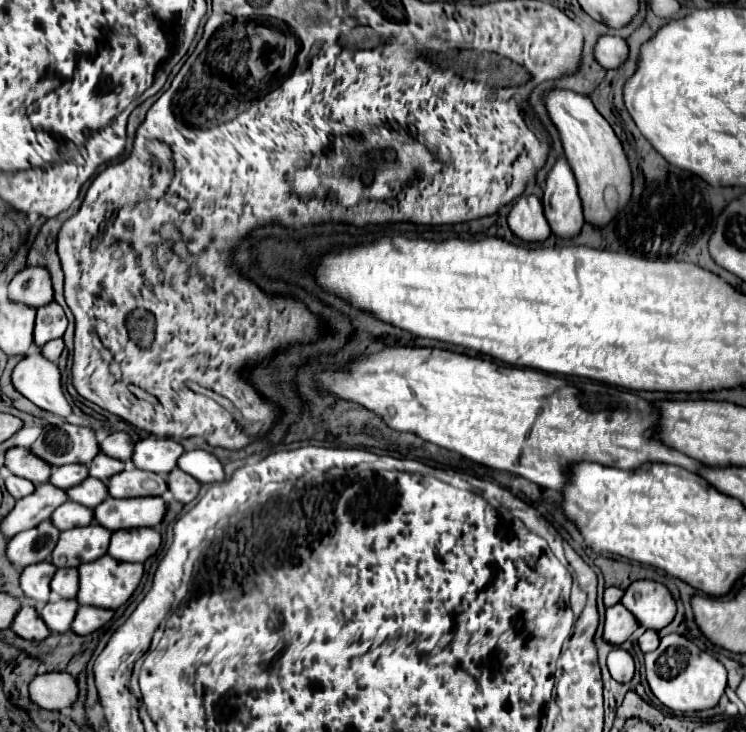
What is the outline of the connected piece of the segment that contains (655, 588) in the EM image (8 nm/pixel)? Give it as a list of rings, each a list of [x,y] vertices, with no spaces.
[[[653,580],[633,582],[621,600],[621,604],[637,618],[643,628],[661,630],[675,618],[677,606],[667,586]]]

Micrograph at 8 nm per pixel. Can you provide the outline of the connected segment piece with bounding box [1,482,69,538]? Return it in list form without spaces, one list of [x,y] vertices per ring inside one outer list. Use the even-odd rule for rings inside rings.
[[[49,482],[37,484],[33,494],[17,500],[15,508],[1,522],[1,532],[5,536],[13,538],[17,532],[27,530],[27,528],[37,526],[39,522],[47,520],[53,514],[53,510],[67,500],[69,500],[67,492],[59,490],[57,486],[51,486]]]

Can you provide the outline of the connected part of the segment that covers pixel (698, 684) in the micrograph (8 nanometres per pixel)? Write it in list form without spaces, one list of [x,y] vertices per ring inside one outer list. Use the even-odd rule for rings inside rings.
[[[667,634],[661,638],[659,648],[645,654],[645,668],[651,692],[661,700],[663,706],[675,712],[713,708],[717,706],[727,686],[725,666],[713,656],[701,652],[691,640],[681,634]]]

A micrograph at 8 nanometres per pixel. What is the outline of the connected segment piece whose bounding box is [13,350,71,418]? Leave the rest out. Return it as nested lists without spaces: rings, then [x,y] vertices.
[[[39,350],[23,356],[13,368],[13,386],[43,410],[69,418],[71,408],[61,392],[61,374],[57,364],[47,362]]]

